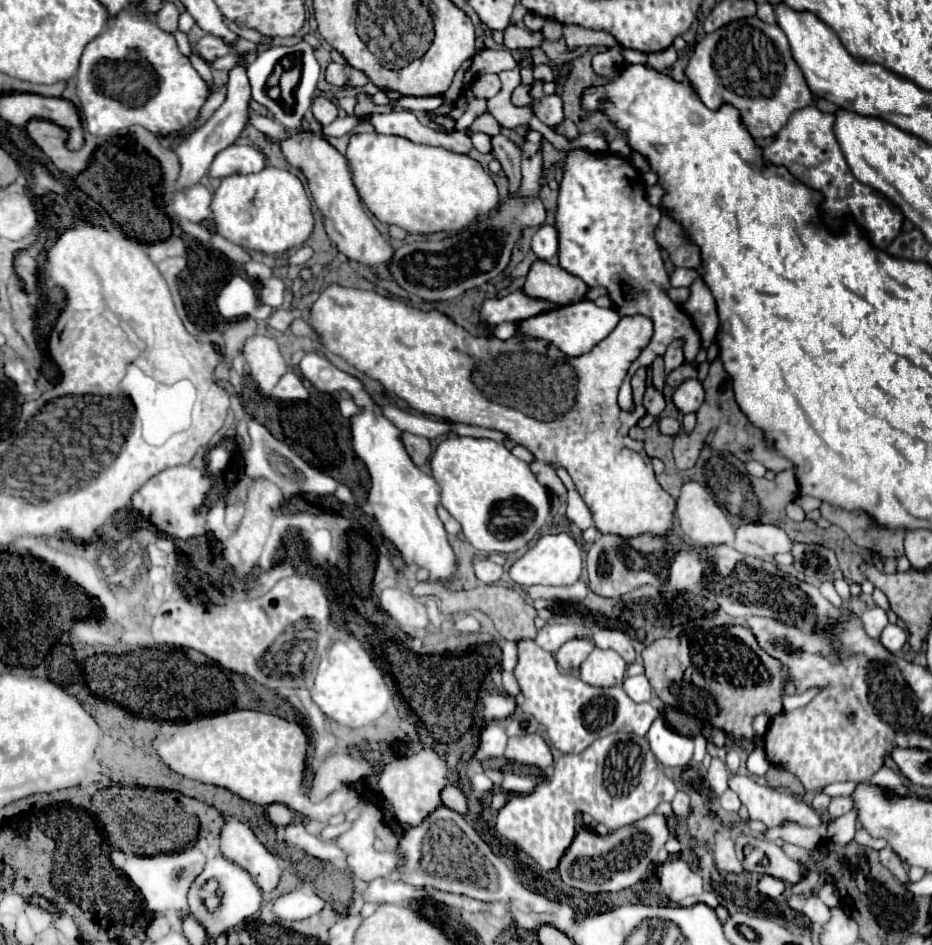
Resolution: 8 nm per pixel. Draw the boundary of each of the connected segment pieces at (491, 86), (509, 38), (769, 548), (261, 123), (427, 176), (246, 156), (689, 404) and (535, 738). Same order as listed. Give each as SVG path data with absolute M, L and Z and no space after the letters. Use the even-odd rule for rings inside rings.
M483 74L472 84L472 92L478 98L492 98L501 89L501 82L497 74Z
M510 24L504 30L504 44L510 50L520 50L520 48L536 48L544 40L542 32L530 32L526 28L518 28L516 24Z
M754 522L754 524L744 524L744 526L736 528L734 548L738 552L750 554L750 556L768 558L768 556L774 556L774 554L790 552L792 540L778 526Z
M248 108L248 118L250 118L250 122L252 122L260 132L264 132L264 134L268 134L268 136L272 136L272 138L284 138L284 136L288 134L288 130L286 130L278 120L268 118L268 116L260 116L260 114L256 114L256 112L250 110L250 108Z
M352 134L346 150L346 160L352 172L352 182L366 204L366 208L386 224L396 224L410 234L432 234L442 230L460 232L470 226L480 214L488 214L498 206L498 190L492 178L484 172L484 168L466 154L448 152L440 146L424 146L402 136L386 136L386 134Z
M232 144L216 154L208 174L212 178L226 178L232 174L246 176L252 172L260 172L264 166L266 166L266 156L260 150L252 146Z
M696 378L684 380L674 392L674 404L684 414L696 412L700 408L702 400L704 400L704 390L702 390L702 384Z
M526 734L520 738L510 738L504 756L520 764L538 766L540 770L546 770L552 764L552 752L540 734Z

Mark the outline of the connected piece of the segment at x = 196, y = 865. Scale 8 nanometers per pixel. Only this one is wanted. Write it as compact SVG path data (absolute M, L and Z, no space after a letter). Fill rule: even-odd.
M188 848L176 854L160 854L160 856L130 856L122 866L126 878L134 884L134 888L142 894L144 904L148 910L172 910L172 912L186 912L188 910L188 888L194 878L202 872L206 856L196 848Z

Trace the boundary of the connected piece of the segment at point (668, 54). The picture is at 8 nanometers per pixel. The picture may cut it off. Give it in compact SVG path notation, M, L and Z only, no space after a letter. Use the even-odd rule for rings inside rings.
M670 47L660 52L648 55L647 63L658 71L666 71L678 60L678 54L675 48Z

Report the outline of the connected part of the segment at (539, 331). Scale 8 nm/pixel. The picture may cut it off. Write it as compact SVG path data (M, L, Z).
M582 300L570 306L562 306L532 318L526 318L520 322L518 334L522 336L532 336L532 338L544 338L552 344L556 344L564 354L577 357L590 352L600 340L604 340L620 322L620 316L616 310L612 308L598 308L594 302L590 300Z

